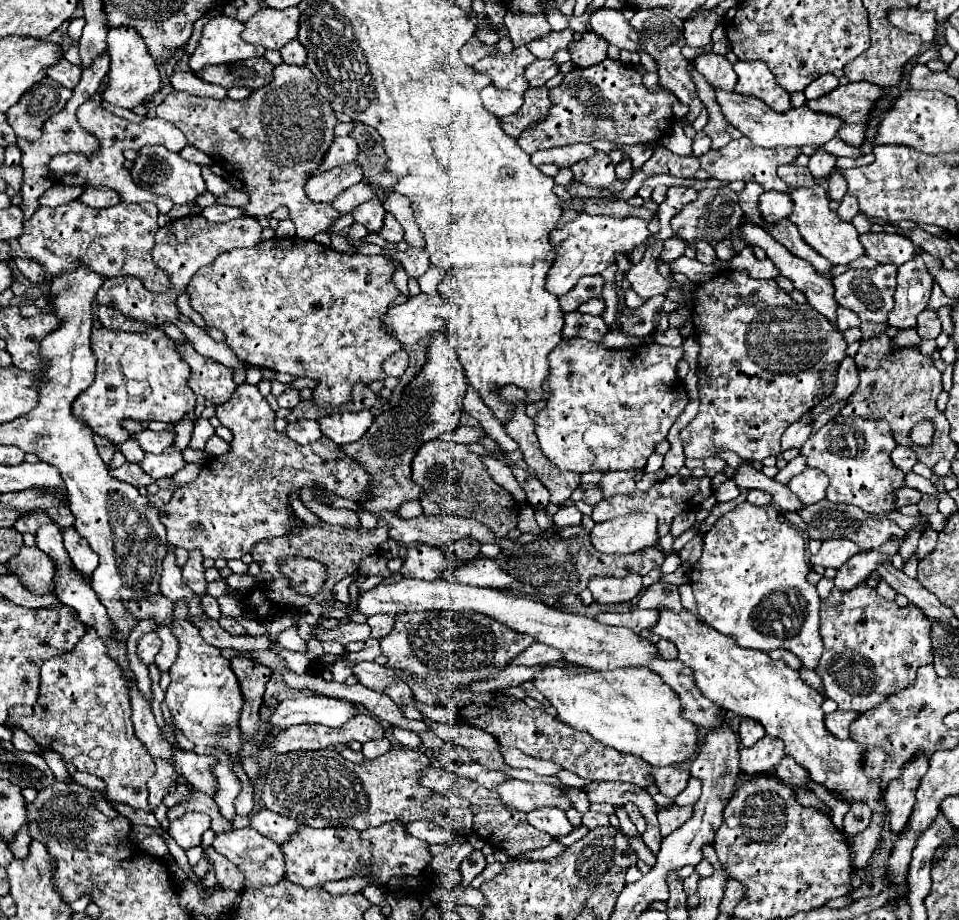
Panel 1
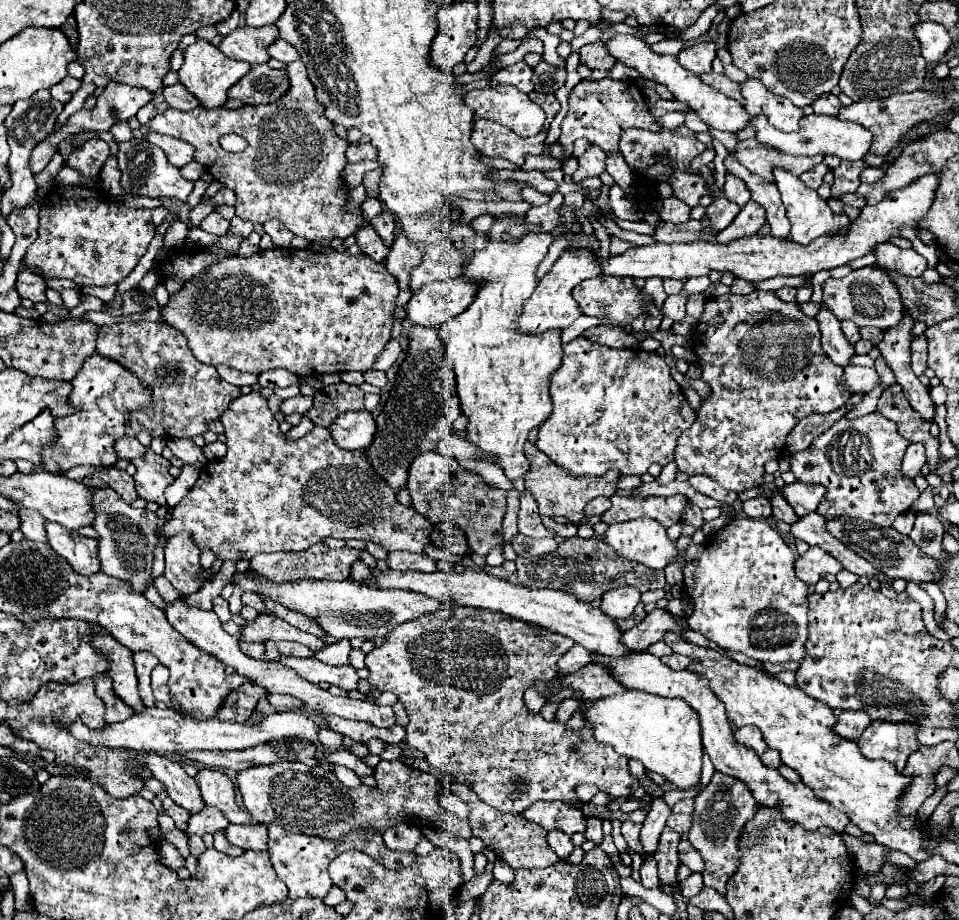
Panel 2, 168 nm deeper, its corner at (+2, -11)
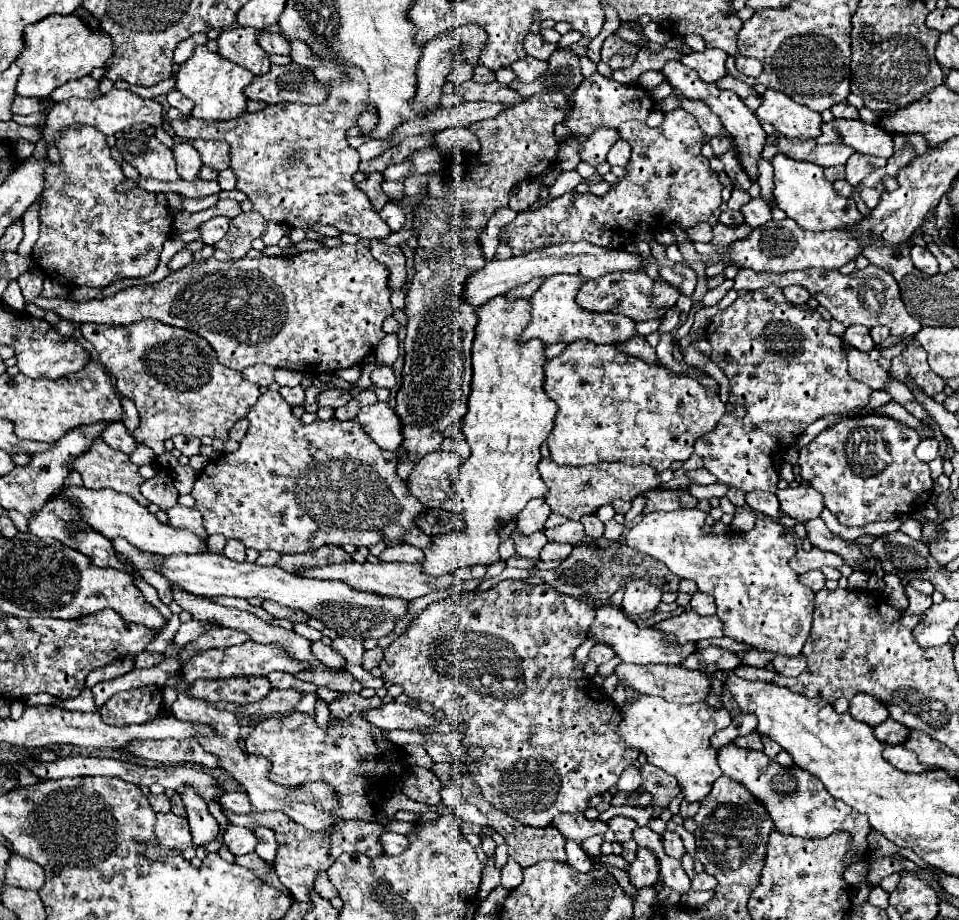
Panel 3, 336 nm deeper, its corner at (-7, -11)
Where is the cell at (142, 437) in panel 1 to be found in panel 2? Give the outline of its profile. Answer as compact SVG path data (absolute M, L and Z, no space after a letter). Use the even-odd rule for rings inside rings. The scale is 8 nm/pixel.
M123 436L123 440L117 440L117 442L115 442L115 452L117 452L119 458L131 462L131 460L135 460L135 458L141 458L141 456L147 452L147 448L145 448L143 444L139 444L137 438L133 438L133 436Z

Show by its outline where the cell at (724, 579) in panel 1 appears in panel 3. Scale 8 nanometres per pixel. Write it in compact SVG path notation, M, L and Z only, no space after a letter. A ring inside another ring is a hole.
M684 508L646 514L626 532L626 544L664 562L680 578L694 580L700 592L714 596L726 636L758 650L798 656L808 640L814 592L798 582L788 560L796 552L794 536L778 520L762 516L750 532L712 534L702 530L702 512Z

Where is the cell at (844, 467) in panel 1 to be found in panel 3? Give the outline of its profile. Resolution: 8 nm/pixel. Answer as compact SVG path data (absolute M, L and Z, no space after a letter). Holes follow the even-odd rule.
M856 416L842 420L820 432L808 446L800 450L800 476L824 496L824 506L844 526L866 526L870 522L888 520L900 514L914 514L924 508L932 494L932 478L926 462L918 460L914 450L920 444L920 434L906 424L888 416Z

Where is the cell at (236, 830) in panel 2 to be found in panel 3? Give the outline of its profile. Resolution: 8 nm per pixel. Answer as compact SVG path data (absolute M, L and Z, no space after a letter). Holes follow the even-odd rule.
M230 824L226 828L226 834L222 836L222 844L226 844L234 856L242 856L256 848L256 836L252 830Z

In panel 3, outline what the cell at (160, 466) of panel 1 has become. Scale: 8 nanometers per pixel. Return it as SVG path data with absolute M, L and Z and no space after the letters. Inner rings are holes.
M160 468L154 478L146 480L140 486L140 492L144 498L148 498L148 502L156 504L160 510L166 510L178 502L178 490L174 488L174 476L168 468Z

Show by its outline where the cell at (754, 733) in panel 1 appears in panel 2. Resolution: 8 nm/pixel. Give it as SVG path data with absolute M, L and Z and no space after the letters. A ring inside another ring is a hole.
M743 726L743 728L737 728L733 736L735 736L735 740L739 744L751 748L757 756L761 756L767 750L767 744L765 744L763 734L759 732L759 728L747 728L747 726Z

